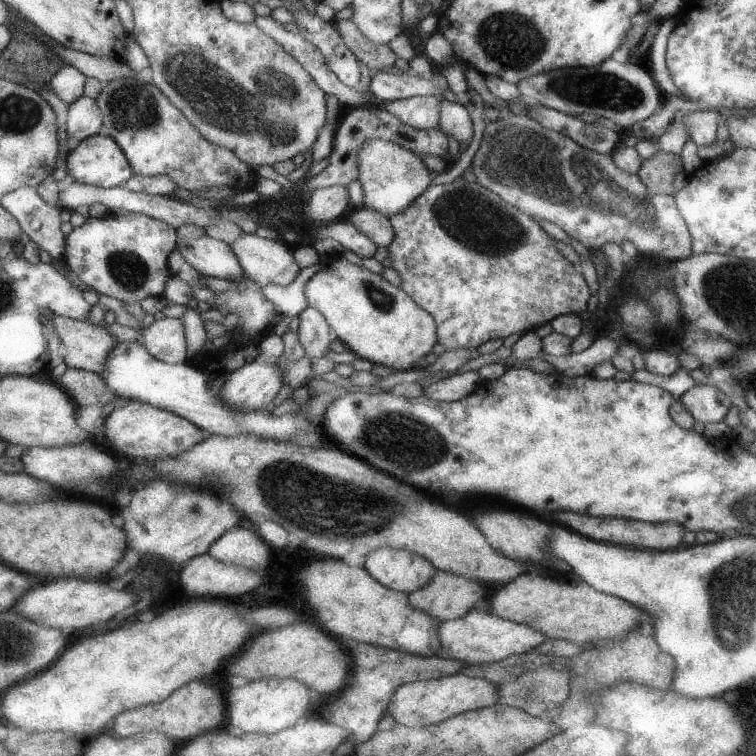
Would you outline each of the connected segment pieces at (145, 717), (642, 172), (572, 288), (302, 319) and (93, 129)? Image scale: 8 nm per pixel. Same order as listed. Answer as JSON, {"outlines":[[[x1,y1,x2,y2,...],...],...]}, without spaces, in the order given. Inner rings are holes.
{"outlines":[[[189,681,176,688,165,700,151,703,151,706,139,706,135,710,121,711,112,718,112,734,116,737,128,737,135,733,150,730,167,735,177,743,189,741,208,730,222,728,225,725,224,698,217,690,203,686,197,681]],[[657,150,653,158,641,160,636,176,648,192,673,195,673,180,683,171,681,158,663,150]],[[461,177,455,178,450,184,430,185,427,190,421,192,404,210,387,216,390,226,394,231,394,238,387,250,387,259,389,259,391,268,399,274,402,284,400,289,407,294,422,310,431,314,436,325,437,343,443,346,444,351,453,350,474,350,482,343,488,340,501,339,502,341,510,334,523,334,528,331,535,331,539,326,549,323,552,319,567,314,576,314,586,312,587,300,590,294,583,278,582,270,579,265,573,265,568,262,559,250,555,248,554,240,551,239,543,228,532,220,531,217,520,212,517,208,502,202,497,194,482,188,479,184,466,182]],[[308,305,297,314,299,327,297,338,305,356,309,360,325,356,329,352,329,344,333,340,333,335,325,321,325,318,312,307]],[[82,95,67,107,65,134,72,145,101,133,102,119,95,99]]]}

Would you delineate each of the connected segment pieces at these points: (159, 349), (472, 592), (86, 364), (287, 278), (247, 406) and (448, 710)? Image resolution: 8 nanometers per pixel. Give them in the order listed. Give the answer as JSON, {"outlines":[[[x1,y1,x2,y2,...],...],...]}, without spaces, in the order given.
{"outlines":[[[161,318,141,332,142,346,152,358,166,364,186,363,187,353,183,324,177,318]],[[437,570,423,588,408,595,408,600,409,606,441,623,468,614,483,594,479,581]],[[54,315,50,320,61,340,60,352,65,367,85,370,101,376,109,350,117,344,103,328,88,321,70,320]],[[242,233,229,248,244,276,261,287,267,284,287,286,300,270,293,259,294,246,283,240,271,241]],[[258,359,229,373,218,398,235,410,265,410,283,384,282,369,273,359]],[[455,673,446,677,398,686,392,694,392,699,387,703,385,712,393,717,397,725,424,727,437,724,453,715,488,707,497,702,496,687,489,681]]]}

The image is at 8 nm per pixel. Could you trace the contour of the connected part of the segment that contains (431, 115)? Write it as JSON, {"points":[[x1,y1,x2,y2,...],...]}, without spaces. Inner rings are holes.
{"points":[[415,96,385,100,377,105,402,124,413,129,430,130,435,129,439,124,439,102,441,100,435,96]]}

